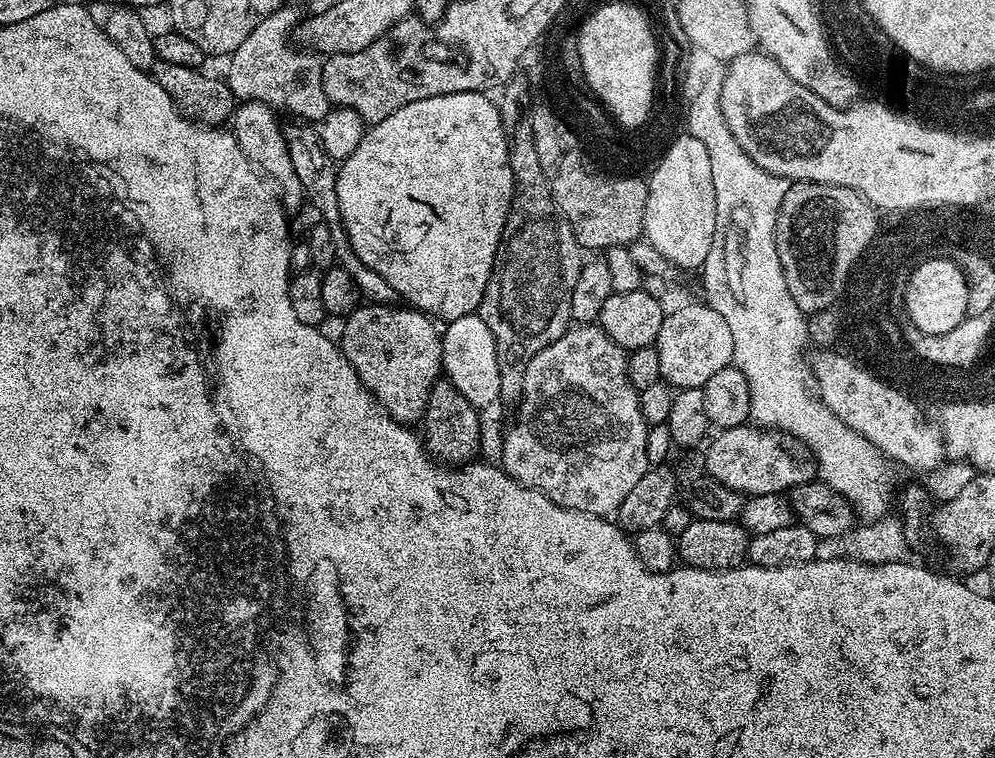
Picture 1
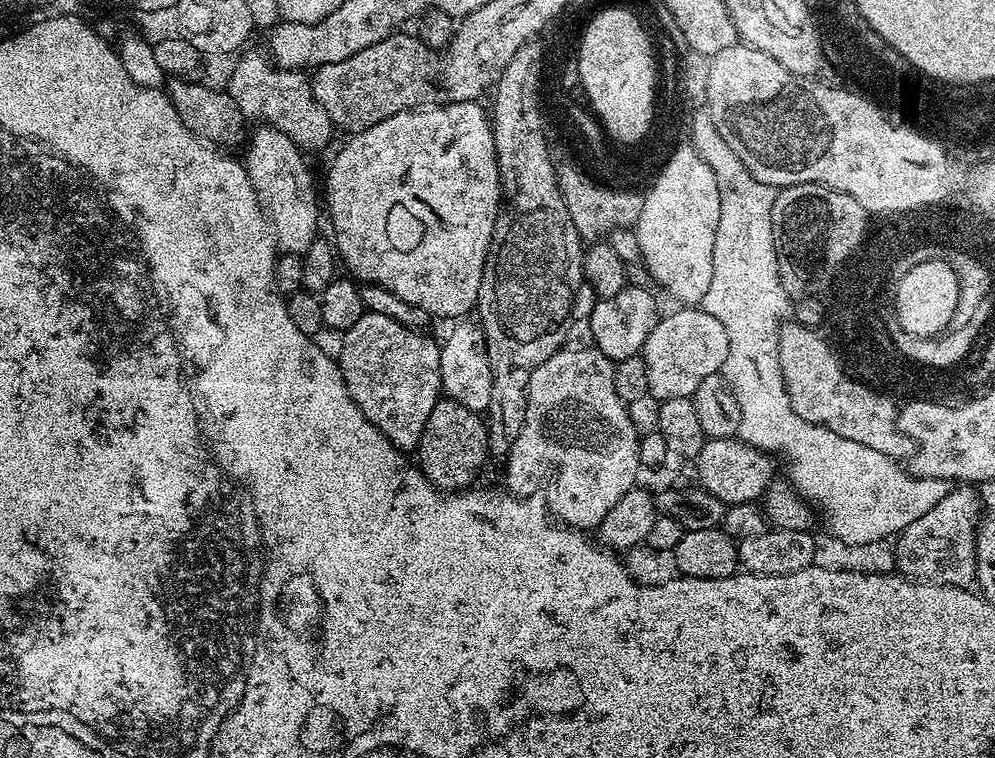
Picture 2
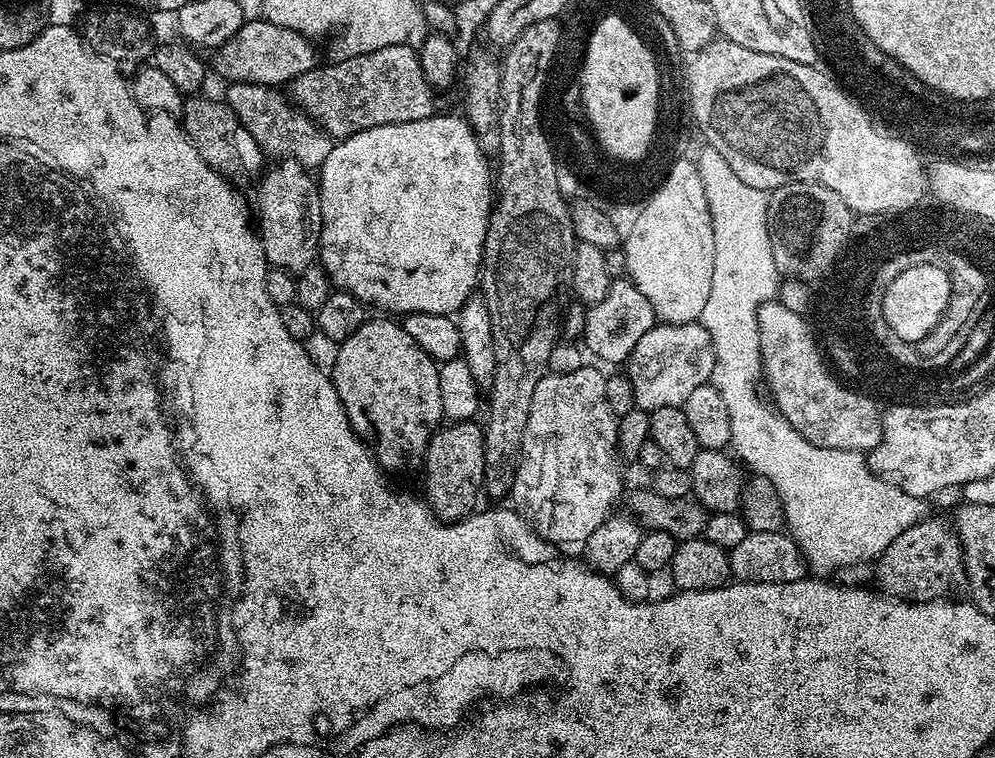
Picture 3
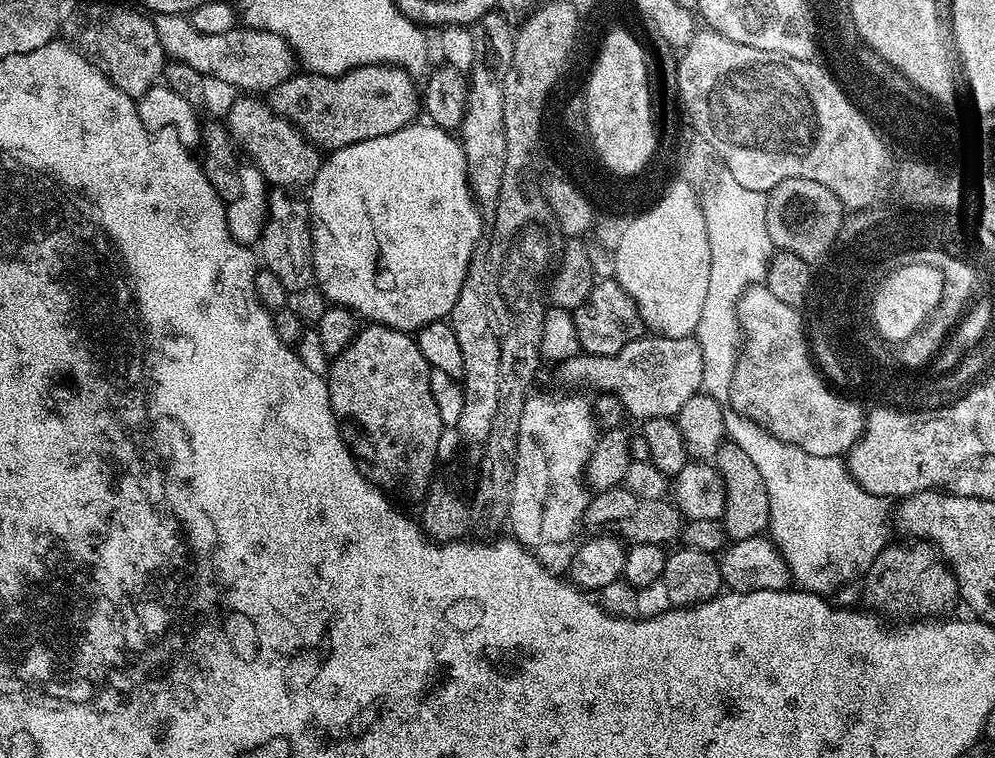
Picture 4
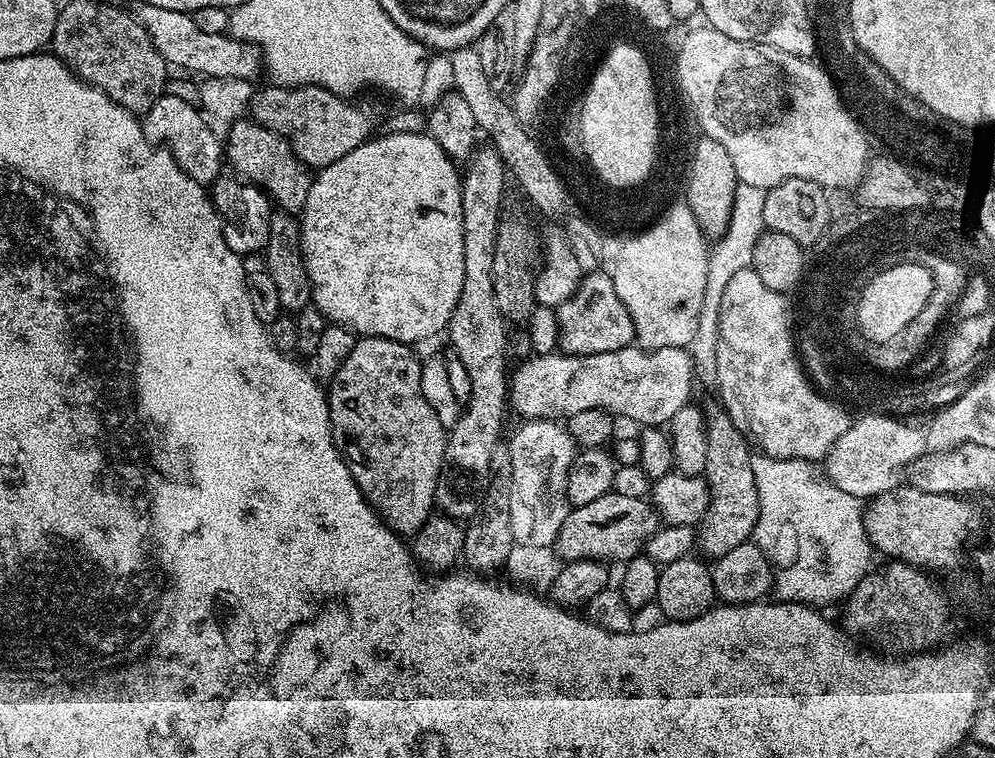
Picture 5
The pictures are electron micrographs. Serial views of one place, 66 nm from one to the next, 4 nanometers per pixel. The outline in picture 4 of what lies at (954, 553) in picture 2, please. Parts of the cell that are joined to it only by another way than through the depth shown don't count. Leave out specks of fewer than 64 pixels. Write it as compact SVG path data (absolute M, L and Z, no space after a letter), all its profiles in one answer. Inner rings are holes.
M900 542L904 544L889 543L878 558L870 566L870 570L864 573L862 585L864 584L864 600L869 609L877 614L888 616L908 616L904 618L944 618L958 608L960 591L956 575L951 568L944 563L939 551L927 542Z

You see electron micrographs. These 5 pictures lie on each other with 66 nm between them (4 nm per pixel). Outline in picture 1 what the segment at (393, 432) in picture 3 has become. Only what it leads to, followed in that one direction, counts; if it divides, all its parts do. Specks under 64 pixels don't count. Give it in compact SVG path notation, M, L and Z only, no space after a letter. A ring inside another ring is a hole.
M361 303L343 321L344 329L338 335L340 350L345 358L354 366L364 389L375 398L384 411L390 413L399 424L409 426L423 421L426 402L430 398L430 390L442 376L442 342L441 333L436 332L433 317L411 307L398 308L391 304Z

